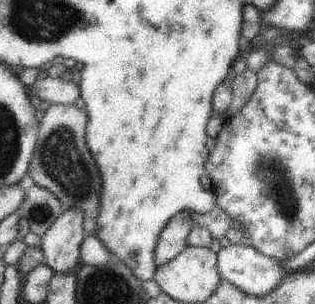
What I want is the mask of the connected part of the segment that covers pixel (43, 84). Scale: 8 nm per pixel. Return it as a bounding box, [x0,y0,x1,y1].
[28,73,80,106]

